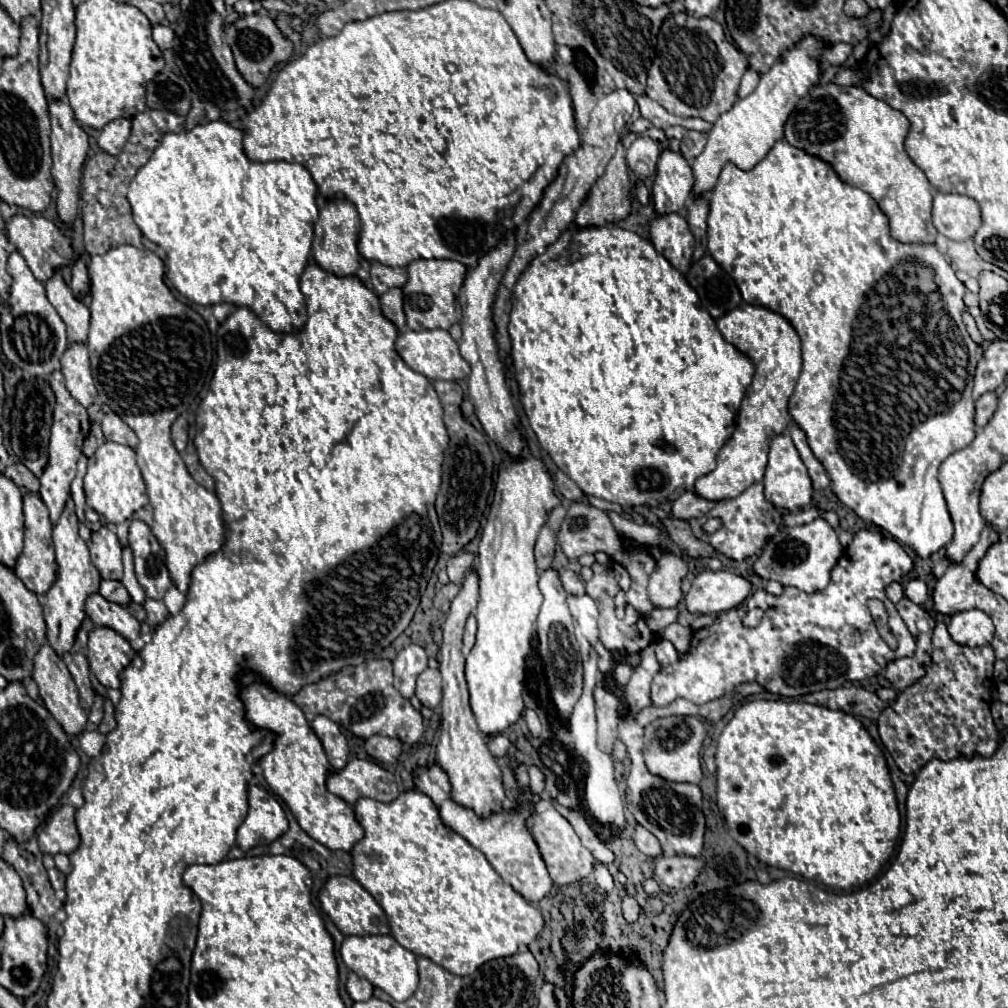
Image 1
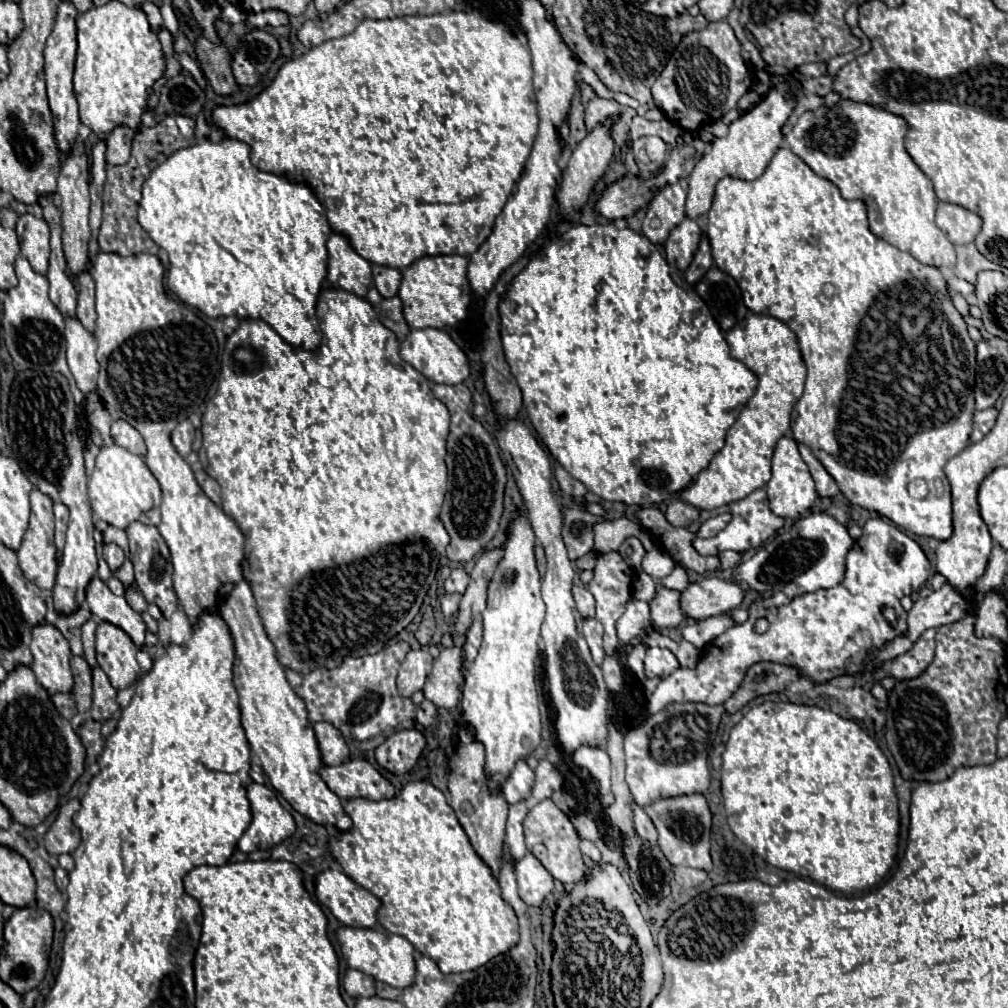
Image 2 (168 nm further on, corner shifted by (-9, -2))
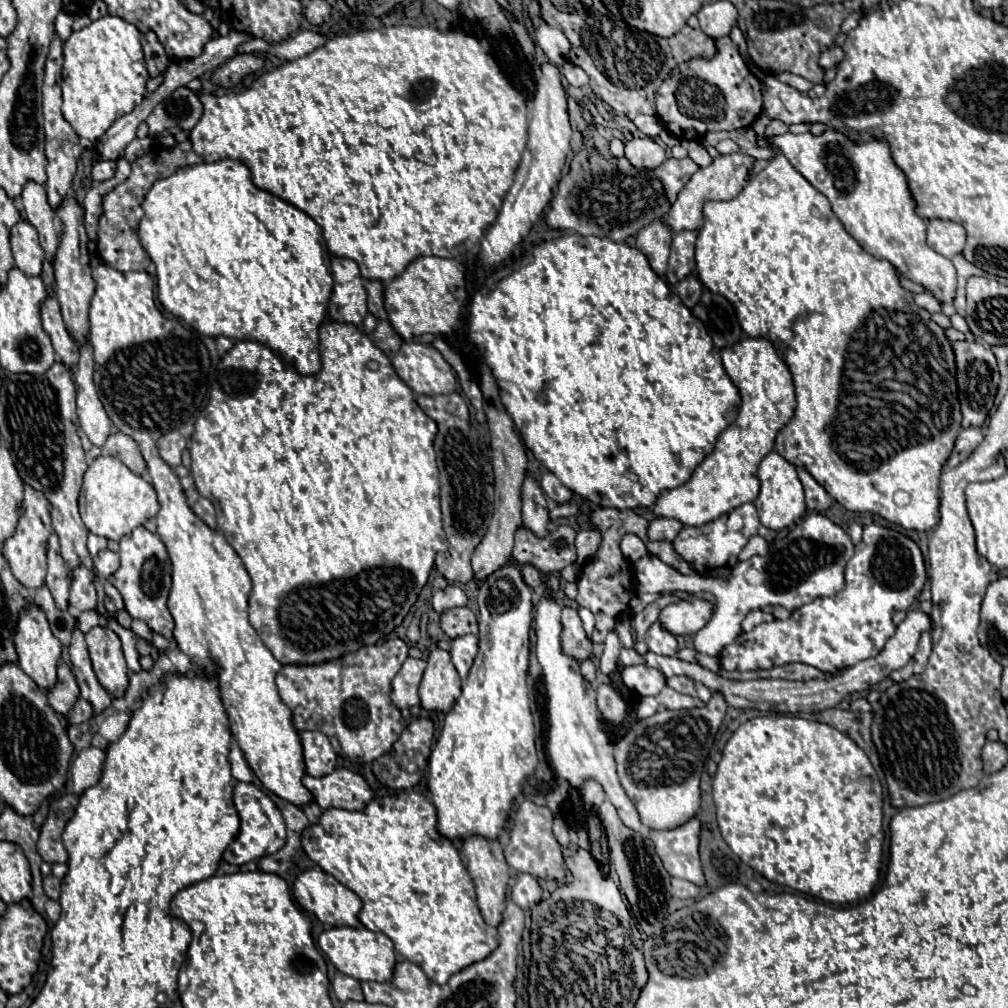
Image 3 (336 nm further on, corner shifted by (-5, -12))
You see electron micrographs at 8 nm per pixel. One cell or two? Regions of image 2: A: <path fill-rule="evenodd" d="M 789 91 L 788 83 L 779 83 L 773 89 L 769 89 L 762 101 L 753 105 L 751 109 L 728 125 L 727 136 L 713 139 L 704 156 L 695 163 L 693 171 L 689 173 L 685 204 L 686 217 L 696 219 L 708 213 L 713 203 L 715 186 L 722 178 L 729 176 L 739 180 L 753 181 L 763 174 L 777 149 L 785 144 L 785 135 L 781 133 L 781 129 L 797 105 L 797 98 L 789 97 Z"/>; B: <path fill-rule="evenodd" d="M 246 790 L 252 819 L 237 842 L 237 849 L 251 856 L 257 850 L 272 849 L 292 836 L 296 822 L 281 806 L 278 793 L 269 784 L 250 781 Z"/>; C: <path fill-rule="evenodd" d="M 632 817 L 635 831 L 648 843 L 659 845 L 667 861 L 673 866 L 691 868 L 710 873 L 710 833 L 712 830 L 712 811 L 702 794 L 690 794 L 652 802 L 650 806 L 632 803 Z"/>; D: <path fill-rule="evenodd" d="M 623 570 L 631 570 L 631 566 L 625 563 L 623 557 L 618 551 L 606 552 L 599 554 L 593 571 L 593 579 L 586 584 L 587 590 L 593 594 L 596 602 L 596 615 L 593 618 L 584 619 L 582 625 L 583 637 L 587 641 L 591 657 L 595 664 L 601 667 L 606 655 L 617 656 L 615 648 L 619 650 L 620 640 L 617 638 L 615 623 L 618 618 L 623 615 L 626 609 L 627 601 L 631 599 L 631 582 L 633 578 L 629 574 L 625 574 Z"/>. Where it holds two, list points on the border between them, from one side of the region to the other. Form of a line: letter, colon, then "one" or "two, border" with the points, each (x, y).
A: one
B: one
C: two, border (644, 807), (656, 830), (657, 843)
D: two, border (593, 617), (602, 626), (601, 643), (606, 654)

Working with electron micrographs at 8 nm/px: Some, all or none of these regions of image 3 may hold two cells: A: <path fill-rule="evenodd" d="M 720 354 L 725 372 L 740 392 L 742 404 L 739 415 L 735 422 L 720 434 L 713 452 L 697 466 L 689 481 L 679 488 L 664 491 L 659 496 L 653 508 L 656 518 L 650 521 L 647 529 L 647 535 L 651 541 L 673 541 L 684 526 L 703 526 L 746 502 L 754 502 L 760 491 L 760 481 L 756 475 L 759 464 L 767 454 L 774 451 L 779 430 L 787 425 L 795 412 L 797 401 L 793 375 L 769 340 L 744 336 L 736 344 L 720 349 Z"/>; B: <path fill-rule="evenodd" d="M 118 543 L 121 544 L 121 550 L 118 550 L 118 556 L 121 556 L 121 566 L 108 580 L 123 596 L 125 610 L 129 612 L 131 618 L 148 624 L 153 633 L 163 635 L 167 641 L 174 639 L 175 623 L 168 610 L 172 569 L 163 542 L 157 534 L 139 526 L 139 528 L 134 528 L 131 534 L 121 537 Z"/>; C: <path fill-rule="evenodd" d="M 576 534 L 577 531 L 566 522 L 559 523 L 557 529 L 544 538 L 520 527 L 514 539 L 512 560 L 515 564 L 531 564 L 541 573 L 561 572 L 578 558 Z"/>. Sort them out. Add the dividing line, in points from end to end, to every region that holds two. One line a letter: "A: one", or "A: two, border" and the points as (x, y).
A: two, border (656, 517), (673, 517), (684, 525)
B: one
C: one

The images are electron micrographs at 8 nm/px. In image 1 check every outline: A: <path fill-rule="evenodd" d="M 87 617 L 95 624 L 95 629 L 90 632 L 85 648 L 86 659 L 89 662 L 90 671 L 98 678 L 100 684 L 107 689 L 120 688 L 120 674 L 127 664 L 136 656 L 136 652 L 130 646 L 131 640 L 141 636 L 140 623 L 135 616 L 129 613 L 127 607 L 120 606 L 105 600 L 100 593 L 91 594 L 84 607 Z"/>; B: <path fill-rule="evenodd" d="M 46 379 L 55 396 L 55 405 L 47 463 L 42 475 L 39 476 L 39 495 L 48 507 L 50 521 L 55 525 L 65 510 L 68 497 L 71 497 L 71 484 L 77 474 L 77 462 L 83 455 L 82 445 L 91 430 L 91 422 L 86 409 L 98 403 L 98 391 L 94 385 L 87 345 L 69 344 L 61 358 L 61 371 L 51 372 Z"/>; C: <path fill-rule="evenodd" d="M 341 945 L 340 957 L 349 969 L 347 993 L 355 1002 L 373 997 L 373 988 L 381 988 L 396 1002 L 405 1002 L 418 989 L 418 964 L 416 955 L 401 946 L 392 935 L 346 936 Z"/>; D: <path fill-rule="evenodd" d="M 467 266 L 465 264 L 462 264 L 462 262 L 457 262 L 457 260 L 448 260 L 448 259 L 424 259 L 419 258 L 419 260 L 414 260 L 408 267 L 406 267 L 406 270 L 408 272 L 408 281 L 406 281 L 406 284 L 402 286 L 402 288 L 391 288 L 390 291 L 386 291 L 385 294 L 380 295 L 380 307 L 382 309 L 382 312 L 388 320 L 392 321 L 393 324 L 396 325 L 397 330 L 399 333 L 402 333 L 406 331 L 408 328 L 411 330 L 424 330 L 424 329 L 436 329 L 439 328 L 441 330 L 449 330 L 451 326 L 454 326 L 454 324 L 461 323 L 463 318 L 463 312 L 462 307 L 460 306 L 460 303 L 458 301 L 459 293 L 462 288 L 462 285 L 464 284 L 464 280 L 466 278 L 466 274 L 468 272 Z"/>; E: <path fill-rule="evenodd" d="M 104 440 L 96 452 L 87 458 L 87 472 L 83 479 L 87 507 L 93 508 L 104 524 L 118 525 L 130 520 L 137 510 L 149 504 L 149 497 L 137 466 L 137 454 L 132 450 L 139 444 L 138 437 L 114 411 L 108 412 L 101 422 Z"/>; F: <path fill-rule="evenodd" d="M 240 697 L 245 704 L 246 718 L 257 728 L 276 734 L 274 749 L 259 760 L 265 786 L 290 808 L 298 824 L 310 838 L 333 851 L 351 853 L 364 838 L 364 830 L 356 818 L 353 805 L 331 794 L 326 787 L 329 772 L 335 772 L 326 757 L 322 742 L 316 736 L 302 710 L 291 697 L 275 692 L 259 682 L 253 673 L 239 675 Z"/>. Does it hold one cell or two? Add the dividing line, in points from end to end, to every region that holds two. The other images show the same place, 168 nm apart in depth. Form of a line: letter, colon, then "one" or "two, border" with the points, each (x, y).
A: two, border (95, 627), (109, 627), (129, 641)
B: two, border (61, 371), (67, 391), (86, 408)
C: two, border (349, 971), (364, 977), (374, 986)
D: two, border (401, 288), (403, 295), (402, 308), (408, 327)
E: two, border (104, 440), (124, 443), (131, 448)
F: one

